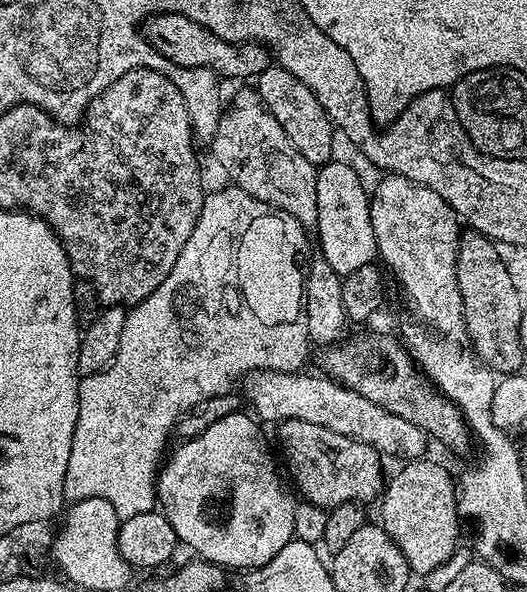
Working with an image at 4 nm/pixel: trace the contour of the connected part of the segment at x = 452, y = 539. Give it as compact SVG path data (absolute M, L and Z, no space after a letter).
M413 459L393 478L388 478L379 498L381 518L379 524L391 535L391 539L401 548L409 560L410 574L433 573L440 565L445 565L457 549L457 486L441 465L430 459Z

